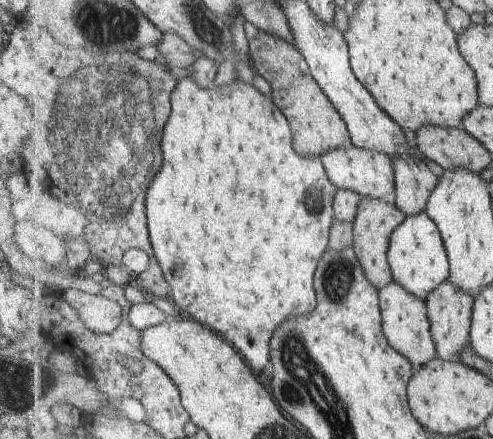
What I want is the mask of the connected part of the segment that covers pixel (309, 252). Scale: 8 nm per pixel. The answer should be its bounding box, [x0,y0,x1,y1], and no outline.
[147,71,338,373]

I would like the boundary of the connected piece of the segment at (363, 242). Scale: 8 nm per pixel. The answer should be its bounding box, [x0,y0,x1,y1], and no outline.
[354,197,406,289]

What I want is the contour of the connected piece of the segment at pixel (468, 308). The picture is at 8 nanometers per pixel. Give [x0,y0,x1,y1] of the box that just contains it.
[427,278,475,360]

